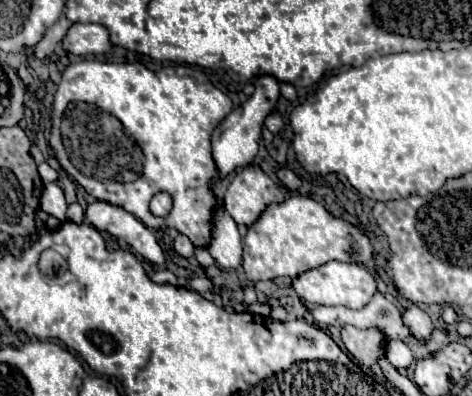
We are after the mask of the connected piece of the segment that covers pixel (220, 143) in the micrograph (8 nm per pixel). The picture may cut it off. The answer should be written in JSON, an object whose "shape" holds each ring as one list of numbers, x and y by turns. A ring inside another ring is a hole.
{"shape":[[262,75,256,79,256,91,252,97,238,109,234,109,212,133,212,159,216,163,218,175,228,177,236,167,242,167,244,163,252,163,256,153,258,153,258,139,262,131,264,117,274,111,276,101,280,97,280,87,278,81,270,75]]}

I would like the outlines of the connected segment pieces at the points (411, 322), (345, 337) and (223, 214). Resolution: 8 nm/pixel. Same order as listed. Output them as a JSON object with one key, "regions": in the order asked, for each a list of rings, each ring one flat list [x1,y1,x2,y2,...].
{"regions":[[[410,305,404,309,402,313,402,321,404,325,410,329,410,335,416,337,416,341,420,345,426,345,426,341,432,339,432,331,434,331,434,325,432,325,432,319,426,311,422,311,420,307,416,305]],[[344,325,340,333,346,349,352,353,360,367,376,365,378,359,382,359,386,353,384,349,388,337,382,329,356,329,354,325]],[[218,205,212,217,212,241,206,247,218,267,238,267,242,262,242,237,228,211]]]}

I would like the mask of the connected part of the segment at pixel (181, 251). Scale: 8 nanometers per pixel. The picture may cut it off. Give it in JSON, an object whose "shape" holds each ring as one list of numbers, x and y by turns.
{"shape":[[178,235,174,239,174,251,180,255,180,257,192,257,194,255,194,245,192,241,186,237,186,235]]}

